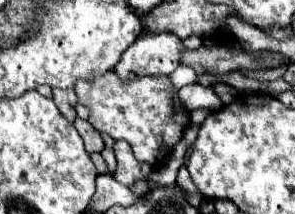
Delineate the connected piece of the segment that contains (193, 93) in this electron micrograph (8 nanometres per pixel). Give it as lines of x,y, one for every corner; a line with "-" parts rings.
190,84
180,88
180,100
190,108
208,108
208,110
218,110
222,108
220,98
214,94
214,90
210,86
202,86
202,84

